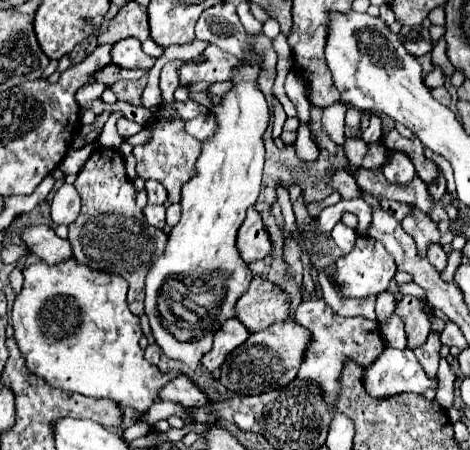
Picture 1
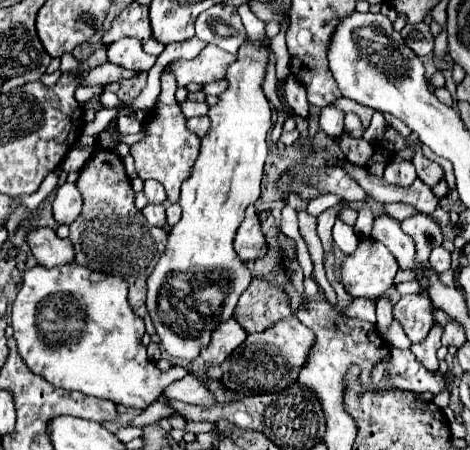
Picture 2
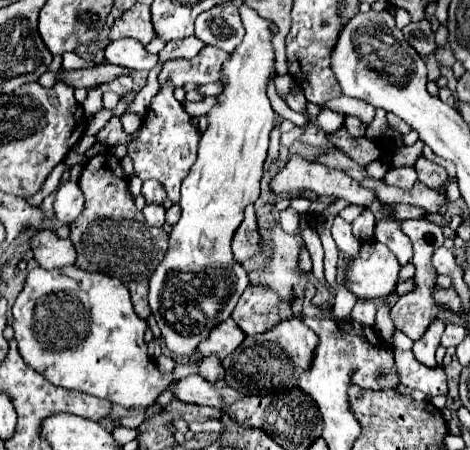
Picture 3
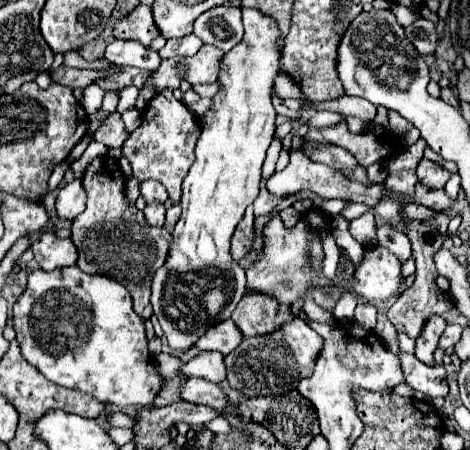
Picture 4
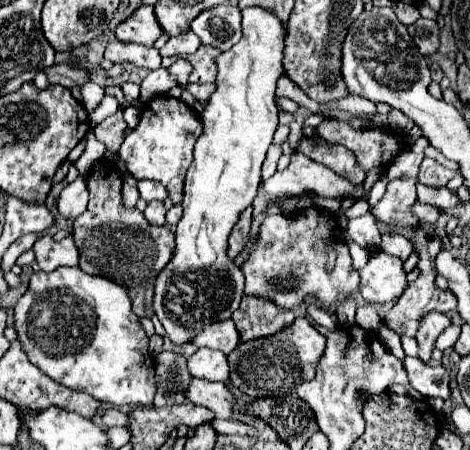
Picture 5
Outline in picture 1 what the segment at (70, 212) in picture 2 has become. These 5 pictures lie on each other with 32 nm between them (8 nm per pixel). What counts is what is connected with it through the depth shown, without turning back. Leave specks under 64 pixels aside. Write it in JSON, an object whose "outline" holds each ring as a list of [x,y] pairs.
{"outline":[[[72,184],[58,188],[52,200],[52,220],[54,224],[72,224],[80,214],[80,194]]]}

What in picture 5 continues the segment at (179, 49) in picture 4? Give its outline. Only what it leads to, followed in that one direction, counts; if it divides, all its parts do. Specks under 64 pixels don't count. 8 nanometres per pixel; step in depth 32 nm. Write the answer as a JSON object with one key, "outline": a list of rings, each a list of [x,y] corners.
{"outline":[[[188,30],[184,32],[184,36],[172,36],[166,46],[160,48],[160,54],[162,56],[188,56],[188,54],[194,54],[198,50],[202,42]]]}

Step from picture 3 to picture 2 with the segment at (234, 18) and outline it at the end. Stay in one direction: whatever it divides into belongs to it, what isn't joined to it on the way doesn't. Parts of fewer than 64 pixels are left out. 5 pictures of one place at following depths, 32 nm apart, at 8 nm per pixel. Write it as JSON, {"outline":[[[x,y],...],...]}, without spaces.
{"outline":[[[216,4],[196,20],[196,38],[236,54],[246,38],[238,10],[232,4]]]}

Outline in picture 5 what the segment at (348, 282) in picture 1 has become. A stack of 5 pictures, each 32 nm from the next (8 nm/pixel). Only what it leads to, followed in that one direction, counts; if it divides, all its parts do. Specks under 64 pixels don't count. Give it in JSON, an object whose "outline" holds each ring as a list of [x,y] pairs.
{"outline":[[[374,252],[360,270],[360,294],[368,304],[388,304],[398,300],[408,288],[404,262],[386,252]]]}

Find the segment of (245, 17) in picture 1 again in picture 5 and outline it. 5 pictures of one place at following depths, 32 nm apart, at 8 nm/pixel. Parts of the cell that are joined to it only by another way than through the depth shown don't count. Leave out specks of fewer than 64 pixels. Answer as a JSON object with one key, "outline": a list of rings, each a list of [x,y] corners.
{"outline":[[[252,6],[252,8],[244,8],[242,10],[242,38],[238,44],[234,44],[230,50],[222,52],[222,56],[218,58],[216,56],[216,68],[218,68],[218,74],[216,74],[216,90],[212,92],[212,96],[208,98],[208,104],[202,112],[202,124],[204,124],[204,132],[200,134],[196,146],[194,146],[194,162],[190,164],[188,168],[188,174],[186,174],[186,182],[184,182],[184,200],[182,200],[182,208],[184,208],[184,216],[182,220],[178,222],[176,226],[176,250],[174,250],[174,256],[170,260],[170,264],[158,274],[156,278],[156,294],[154,294],[154,310],[156,310],[156,316],[160,318],[166,334],[170,336],[172,344],[186,344],[194,334],[198,334],[202,330],[204,324],[210,324],[210,322],[216,322],[216,320],[224,320],[224,318],[230,318],[232,312],[238,308],[238,302],[240,302],[240,294],[242,294],[242,288],[244,288],[244,276],[240,272],[240,268],[226,256],[226,240],[228,240],[228,234],[232,230],[232,226],[238,222],[238,216],[240,212],[252,204],[252,200],[256,198],[256,192],[258,192],[258,186],[260,186],[260,166],[266,158],[266,152],[268,152],[268,146],[272,144],[272,136],[278,128],[278,108],[274,104],[274,98],[276,98],[276,80],[280,76],[284,76],[284,66],[282,66],[282,60],[284,60],[284,40],[286,40],[286,26],[284,22],[276,16],[274,10],[268,10],[268,8],[262,8],[262,6]]]}

